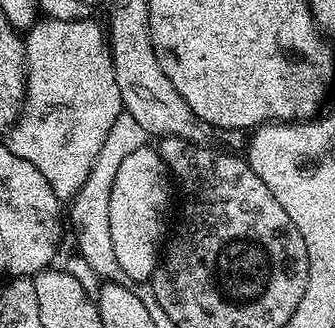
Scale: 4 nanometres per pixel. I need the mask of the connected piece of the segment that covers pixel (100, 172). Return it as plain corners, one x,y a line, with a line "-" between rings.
117,122
108,132
107,140
102,144
102,149
93,163
91,173
82,185
82,189
72,198
68,207
68,221
76,229
76,247
79,256
86,253
102,253
104,249
112,248
112,235
109,228
109,202
111,200
112,184
116,179
116,172
120,169
121,162
136,149
147,144
146,131
135,127
122,129
123,124

